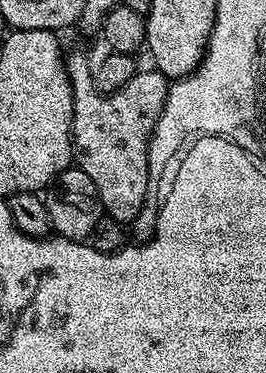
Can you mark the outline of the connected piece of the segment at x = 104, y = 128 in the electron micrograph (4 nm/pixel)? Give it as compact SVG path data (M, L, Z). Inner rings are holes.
M81 52L68 53L65 56L65 72L69 76L71 82L71 90L73 91L73 158L76 167L83 170L83 174L87 174L87 178L91 178L91 182L95 182L95 190L97 196L101 200L101 207L104 215L111 217L113 220L117 220L123 225L132 225L133 221L137 219L138 214L141 213L141 207L145 204L145 197L150 195L151 181L149 178L149 140L153 137L153 131L155 126L159 122L159 114L163 114L163 106L167 102L167 94L169 93L170 81L162 74L162 72L156 70L139 70L130 80L124 84L122 88L117 88L114 92L102 93L95 86L93 81L93 68L91 67L91 60L84 56Z

